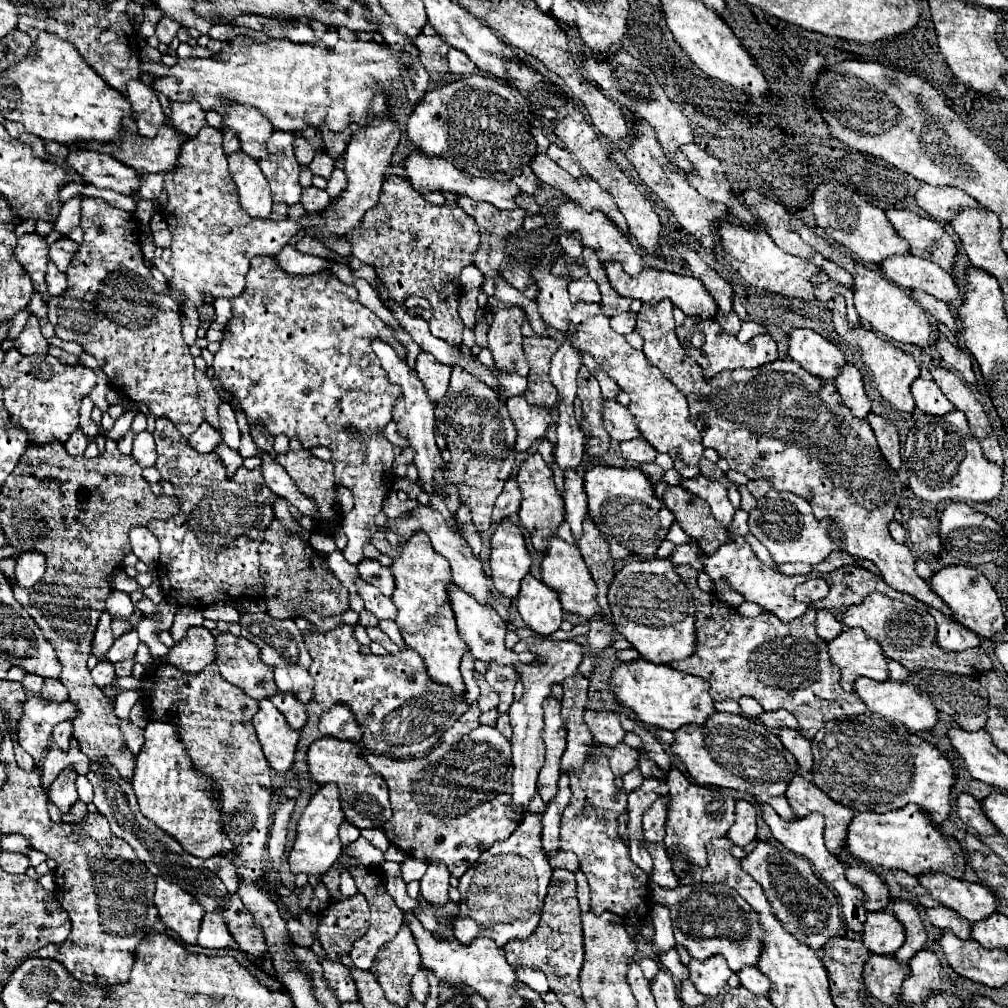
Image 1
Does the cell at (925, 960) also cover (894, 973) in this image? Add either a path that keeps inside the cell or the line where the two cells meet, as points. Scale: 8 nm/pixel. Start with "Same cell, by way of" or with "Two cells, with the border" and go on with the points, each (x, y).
Two cells, with the border (903, 1005), (901, 1000), (902, 985), (903, 982), (911, 975), (911, 967), (908, 964)

